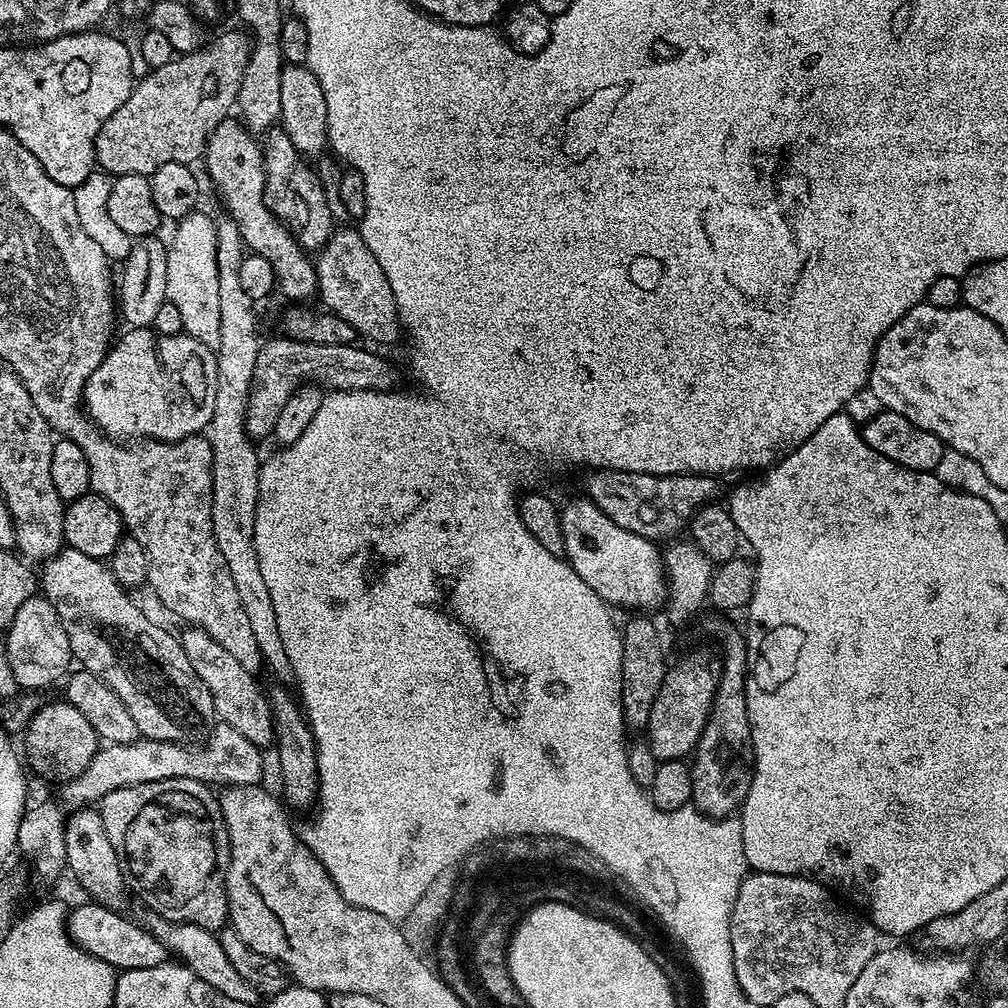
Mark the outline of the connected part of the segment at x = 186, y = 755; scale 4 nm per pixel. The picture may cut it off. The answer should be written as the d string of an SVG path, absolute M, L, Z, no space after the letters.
M223 722L217 725L205 744L175 744L169 740L141 738L130 744L104 744L97 747L90 766L63 785L64 800L72 804L71 806L92 806L103 796L119 788L146 782L162 782L170 778L201 780L209 786L259 785L264 776L261 749L254 742L250 742L250 738L242 738L242 734L234 730L234 726Z

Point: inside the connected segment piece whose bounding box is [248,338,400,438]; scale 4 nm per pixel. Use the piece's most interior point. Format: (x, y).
(284, 365)

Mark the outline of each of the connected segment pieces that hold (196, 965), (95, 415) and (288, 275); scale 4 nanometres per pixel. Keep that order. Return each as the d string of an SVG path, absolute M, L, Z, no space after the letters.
M155 914L149 917L149 920L146 920L148 931L154 934L154 938L158 938L158 942L167 946L169 953L179 963L185 964L194 974L198 974L198 978L202 978L206 986L214 986L218 994L226 994L226 998L234 998L236 1002L255 1005L258 993L254 990L254 986L250 986L250 982L246 982L246 978L242 978L242 974L238 974L238 970L234 970L230 958L226 958L226 950L222 950L219 935L213 929L193 924L179 924Z
M128 328L125 333L109 347L104 361L86 382L82 407L89 420L117 442L136 442L141 438L171 442L203 433L214 414L215 351L187 334L158 336L152 328Z
M229 118L222 121L214 130L214 134L210 134L208 145L202 157L203 167L212 180L215 195L217 197L220 195L220 200L224 203L223 211L231 216L233 222L242 230L245 249L249 253L266 258L266 262L270 262L270 266L274 266L276 286L281 293L284 291L292 299L292 302L307 301L304 299L317 295L315 263L310 259L309 253L301 248L296 239L292 237L288 227L266 206L266 198L264 197L263 149L259 143L256 145L257 137L249 132L239 119L235 119Z

